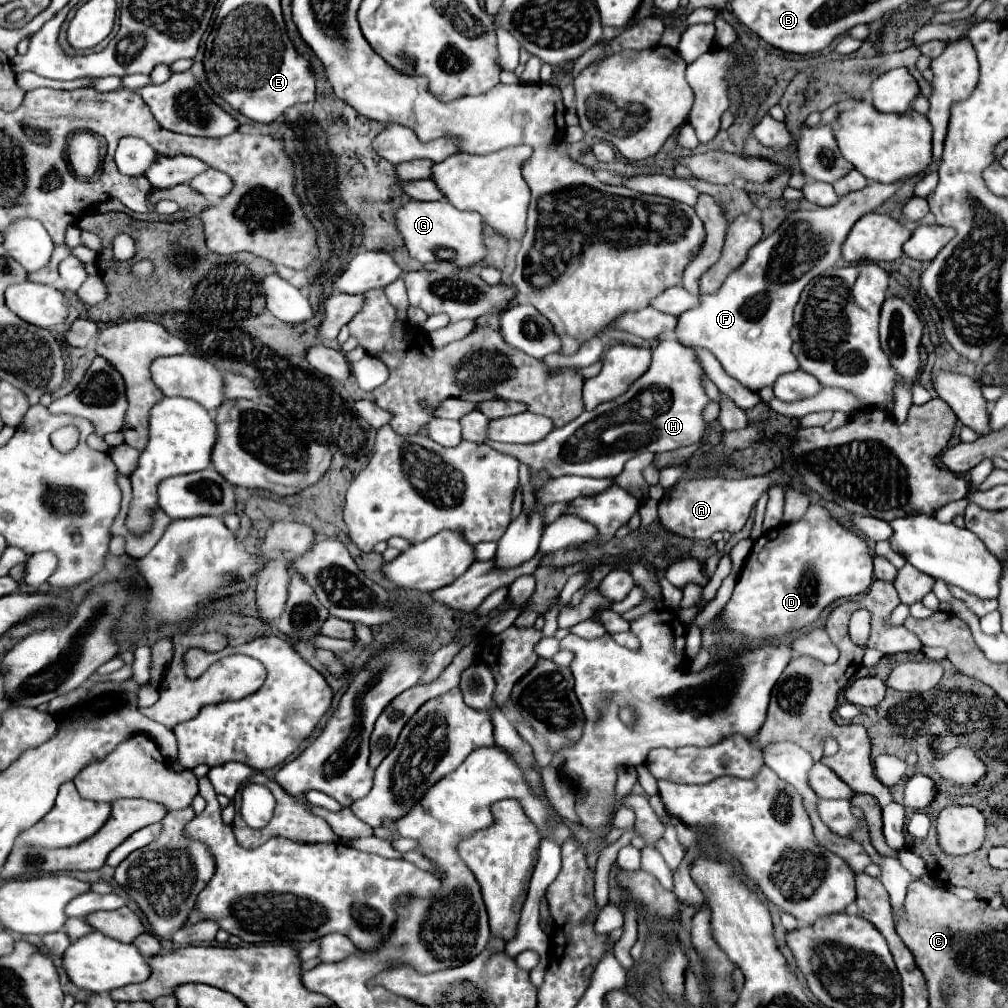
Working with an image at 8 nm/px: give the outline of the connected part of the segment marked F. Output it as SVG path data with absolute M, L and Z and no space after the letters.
M873 183L839 197L835 205L789 213L769 237L753 245L747 261L725 279L717 293L701 295L701 305L679 317L675 329L679 343L711 351L727 375L753 393L771 387L777 377L797 371L789 329L793 327L793 309L801 291L813 277L839 261L841 245L855 221L883 205L899 185Z

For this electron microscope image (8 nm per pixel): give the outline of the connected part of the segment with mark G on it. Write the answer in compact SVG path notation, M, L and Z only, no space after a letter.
M409 201L405 207L401 207L395 213L397 227L405 239L405 245L421 263L439 261L441 251L451 251L453 259L451 263L457 267L471 267L485 261L487 249L483 245L483 219L477 213L459 211L449 201L435 201L435 203L421 203L421 201Z

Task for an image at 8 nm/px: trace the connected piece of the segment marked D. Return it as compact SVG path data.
M809 505L801 521L779 525L753 543L733 597L719 619L731 633L741 633L745 639L779 639L813 625L833 601L865 593L871 585L871 575L873 559L867 543L853 531L843 529L825 507Z

